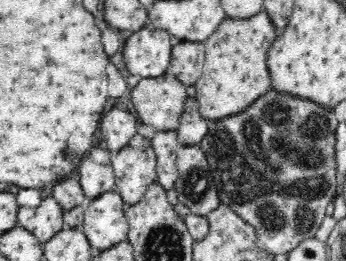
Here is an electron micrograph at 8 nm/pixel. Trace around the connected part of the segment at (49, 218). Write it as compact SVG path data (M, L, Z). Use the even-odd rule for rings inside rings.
M48 196L38 207L19 207L17 223L31 231L43 244L63 229L63 212L61 205Z

